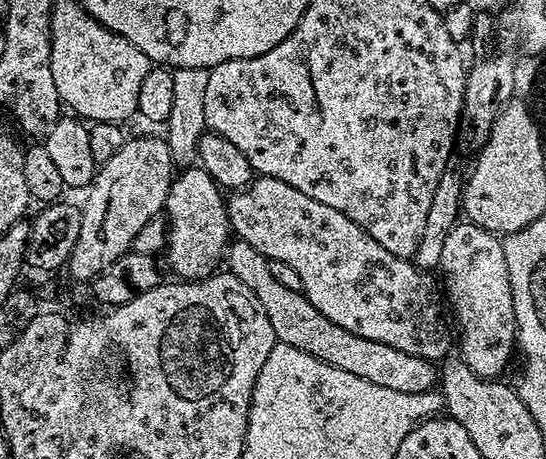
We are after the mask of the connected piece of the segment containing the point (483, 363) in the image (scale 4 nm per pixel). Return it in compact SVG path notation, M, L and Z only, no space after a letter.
M467 221L457 222L454 229L450 231L449 236L446 237L445 247L442 248L442 261L439 265L440 273L444 275L444 291L449 303L456 313L456 325L458 328L458 349L460 347L462 355L460 355L461 360L467 365L472 372L474 372L480 378L497 378L508 365L508 361L512 357L512 351L514 355L514 342L516 340L516 318L514 317L514 303L513 303L513 291L510 289L509 269L506 266L506 255L504 251L503 242L492 232L482 229L476 223L469 223Z

